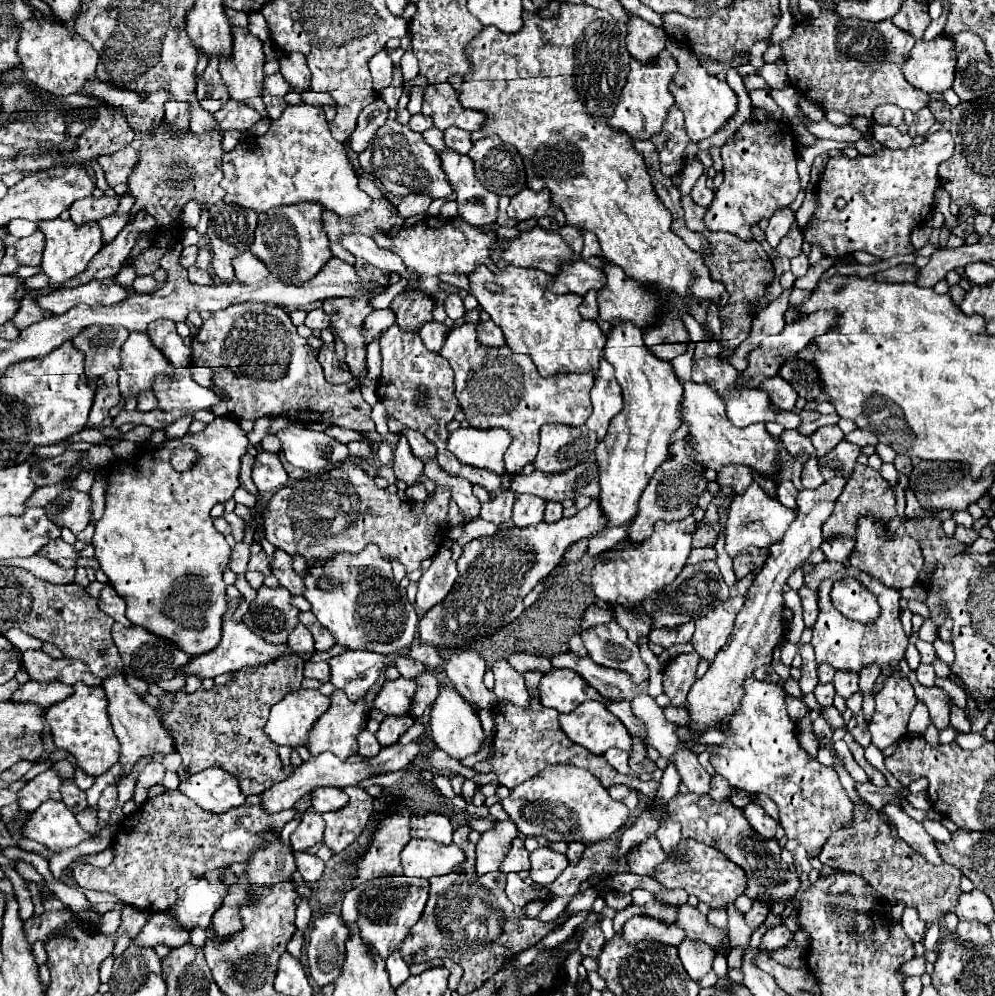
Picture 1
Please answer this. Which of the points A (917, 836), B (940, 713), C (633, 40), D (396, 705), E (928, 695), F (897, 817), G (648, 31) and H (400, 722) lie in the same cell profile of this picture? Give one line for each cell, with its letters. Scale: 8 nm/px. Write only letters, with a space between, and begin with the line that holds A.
A F
B E
C G
D
H

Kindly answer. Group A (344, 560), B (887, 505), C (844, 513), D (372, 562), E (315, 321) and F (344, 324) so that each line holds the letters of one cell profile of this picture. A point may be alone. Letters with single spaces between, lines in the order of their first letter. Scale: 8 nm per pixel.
A D
B C
E
F

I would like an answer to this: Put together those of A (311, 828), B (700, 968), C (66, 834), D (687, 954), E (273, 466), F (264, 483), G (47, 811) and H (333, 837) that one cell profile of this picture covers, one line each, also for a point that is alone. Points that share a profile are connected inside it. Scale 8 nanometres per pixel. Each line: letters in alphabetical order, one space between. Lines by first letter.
A
B D
C G
E F
H

